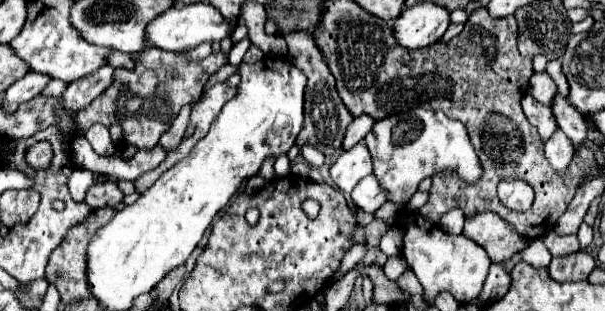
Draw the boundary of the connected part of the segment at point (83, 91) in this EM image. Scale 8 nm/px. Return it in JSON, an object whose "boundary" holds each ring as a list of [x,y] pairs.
{"boundary":[[[103,66],[103,68],[99,68],[99,72],[93,72],[91,76],[85,76],[81,80],[71,82],[67,86],[67,90],[63,92],[63,110],[59,110],[61,122],[57,126],[65,134],[67,150],[69,150],[69,144],[71,144],[69,112],[77,112],[77,110],[85,108],[89,102],[93,102],[97,96],[101,96],[111,86],[111,80],[115,80],[113,72],[115,72],[113,66]]]}

